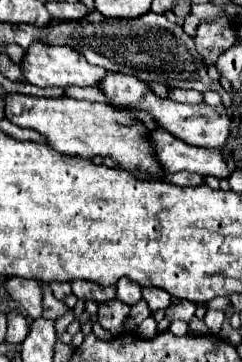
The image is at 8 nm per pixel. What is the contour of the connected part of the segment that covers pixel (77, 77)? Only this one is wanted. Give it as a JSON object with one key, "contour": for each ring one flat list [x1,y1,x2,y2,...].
{"contour":[[34,42,28,48,22,70,24,70,26,80,30,84,38,86,38,88,48,88,48,86,56,86,56,88,70,88,70,86,96,88,108,74,104,68,96,68,96,66,88,64,86,58,70,46,48,46,48,44,40,44,40,42]]}

